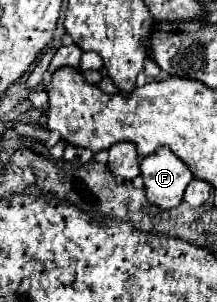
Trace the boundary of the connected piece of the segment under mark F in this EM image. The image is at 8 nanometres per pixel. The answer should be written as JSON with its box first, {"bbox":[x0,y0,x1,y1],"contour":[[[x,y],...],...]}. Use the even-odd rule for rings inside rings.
{"bbox":[140,148,194,210],"contour":[[[158,148],[140,164],[146,198],[162,210],[176,208],[182,202],[188,182],[194,178],[188,166],[168,148]]]}

